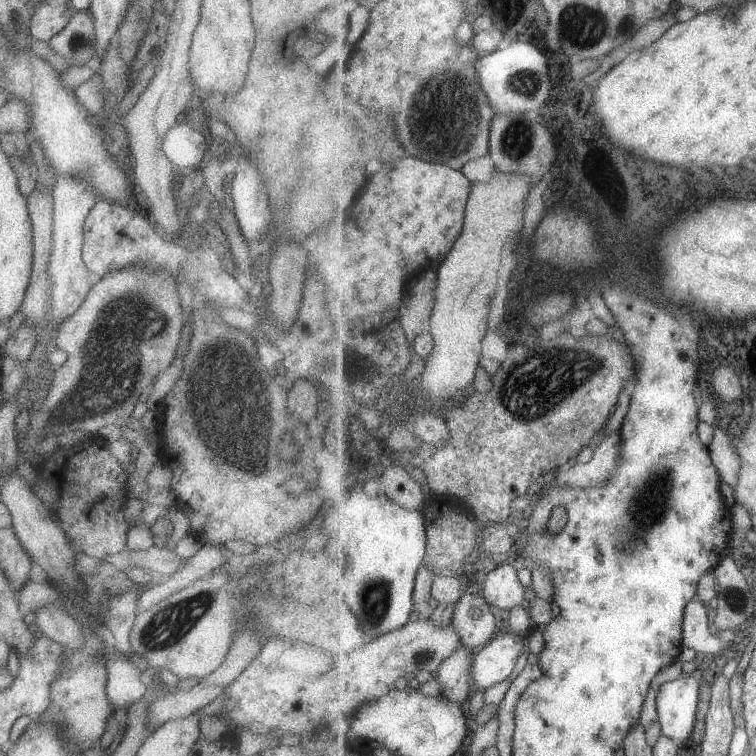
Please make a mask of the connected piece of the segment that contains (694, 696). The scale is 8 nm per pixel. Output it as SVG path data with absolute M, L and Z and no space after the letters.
M684 673L675 680L665 682L660 688L658 708L663 734L681 745L696 730L702 684L702 680Z

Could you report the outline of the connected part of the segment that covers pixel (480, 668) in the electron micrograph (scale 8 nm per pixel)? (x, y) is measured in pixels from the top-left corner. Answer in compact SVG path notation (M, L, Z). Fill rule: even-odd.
M497 634L477 650L473 682L477 688L488 690L512 676L518 658L524 654L524 637L520 634Z

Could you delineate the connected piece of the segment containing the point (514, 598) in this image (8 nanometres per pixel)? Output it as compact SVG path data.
M513 557L487 575L483 594L495 609L503 613L503 616L518 606L528 611L527 587L518 576L520 567L519 559Z

